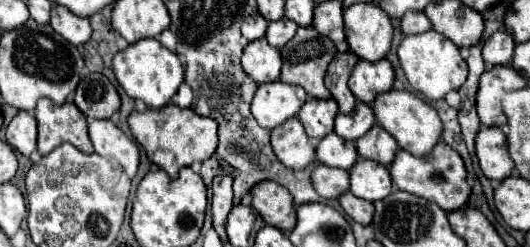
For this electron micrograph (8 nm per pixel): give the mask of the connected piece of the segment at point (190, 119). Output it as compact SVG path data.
M167 104L161 110L151 108L145 112L131 112L129 128L135 140L145 148L147 158L165 170L169 178L177 178L179 170L191 166L193 162L211 158L217 148L217 122L195 114L191 108L179 108L175 104Z

